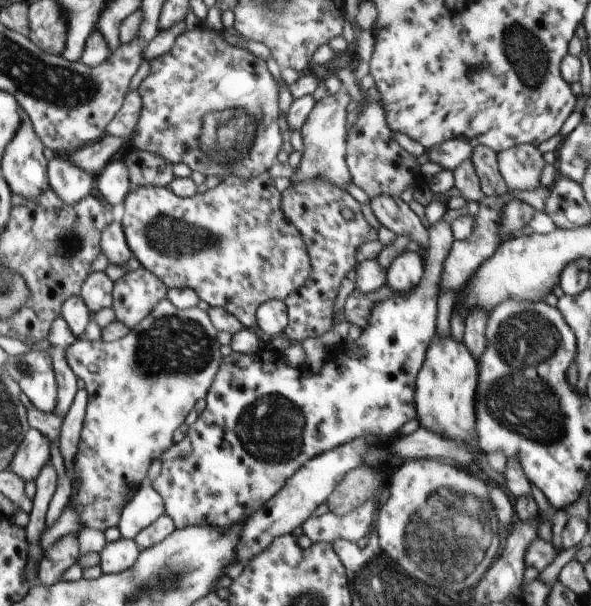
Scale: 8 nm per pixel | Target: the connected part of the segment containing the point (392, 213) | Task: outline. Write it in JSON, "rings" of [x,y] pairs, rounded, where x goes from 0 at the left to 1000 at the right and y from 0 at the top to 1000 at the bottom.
{"rings":[[[640,322],[626,332],[628,345],[643,371],[660,378],[670,389],[692,389],[712,403],[712,414],[724,409],[724,384],[709,356],[679,327]]]}

